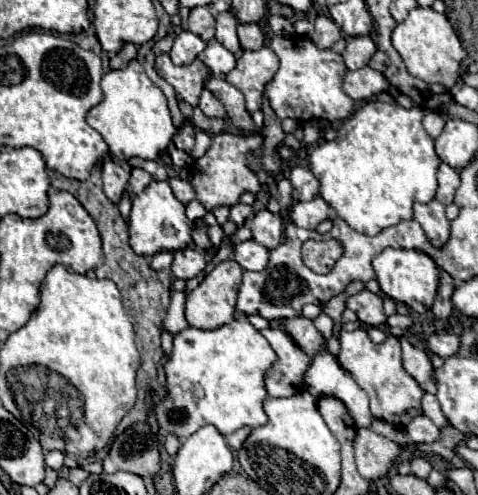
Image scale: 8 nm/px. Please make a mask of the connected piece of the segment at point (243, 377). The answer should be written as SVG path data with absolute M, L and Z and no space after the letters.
M244 317L210 331L196 327L180 331L174 337L172 359L166 363L168 397L154 407L160 429L186 439L204 425L214 425L222 435L244 425L266 425L268 417L262 403L268 393L264 379L274 361L276 353L270 343Z

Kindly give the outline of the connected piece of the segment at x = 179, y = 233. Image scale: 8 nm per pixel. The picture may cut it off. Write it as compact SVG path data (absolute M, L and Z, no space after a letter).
M152 181L140 195L132 199L132 213L128 221L130 247L136 255L156 255L160 251L180 251L192 245L192 221L184 213L184 205L174 197L168 181Z

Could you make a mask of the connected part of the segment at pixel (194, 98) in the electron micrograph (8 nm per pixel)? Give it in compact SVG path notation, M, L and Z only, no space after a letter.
M160 55L156 57L156 73L176 89L178 99L188 101L194 107L198 105L200 91L204 89L208 77L208 67L200 59L196 59L190 65L178 67L168 55Z

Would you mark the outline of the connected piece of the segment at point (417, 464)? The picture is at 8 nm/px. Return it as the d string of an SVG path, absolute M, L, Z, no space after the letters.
M414 457L414 459L412 459L412 475L414 475L414 477L426 479L430 471L432 471L432 465L430 465L428 459L424 459L424 457Z

